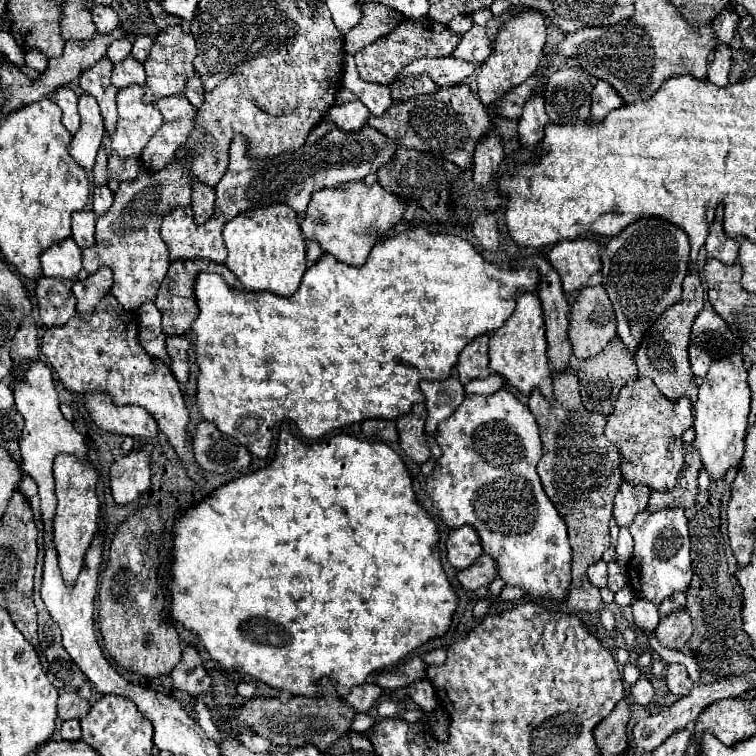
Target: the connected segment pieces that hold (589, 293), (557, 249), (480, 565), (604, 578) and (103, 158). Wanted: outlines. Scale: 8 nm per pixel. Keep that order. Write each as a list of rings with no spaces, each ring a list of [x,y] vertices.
[[[598,284],[598,286],[588,286],[582,292],[578,292],[578,298],[570,308],[570,328],[568,328],[568,338],[570,338],[574,356],[578,360],[592,358],[600,350],[604,350],[604,346],[614,336],[616,336],[616,318],[614,318],[614,308],[606,290]]]
[[[596,238],[562,240],[550,250],[548,260],[560,274],[564,292],[572,294],[588,286],[590,276],[600,272],[600,242]]]
[[[482,554],[482,558],[474,562],[474,566],[458,572],[460,584],[468,590],[478,590],[482,586],[488,586],[494,578],[496,578],[496,562],[488,554]]]
[[[598,560],[592,566],[588,566],[588,578],[596,588],[606,586],[606,582],[608,582],[608,572],[606,570],[608,570],[608,564],[604,560]]]
[[[100,148],[98,156],[96,156],[96,164],[92,168],[92,182],[94,182],[94,186],[106,186],[106,182],[108,182],[106,162],[108,162],[108,154],[104,152],[104,148]]]

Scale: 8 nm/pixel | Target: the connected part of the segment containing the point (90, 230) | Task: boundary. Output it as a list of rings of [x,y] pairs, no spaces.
[[[82,210],[72,214],[72,238],[78,242],[80,248],[94,246],[94,224],[96,224],[96,214],[92,210]]]

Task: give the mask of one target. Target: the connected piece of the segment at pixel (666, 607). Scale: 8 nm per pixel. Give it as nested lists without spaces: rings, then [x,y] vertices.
[[[676,592],[670,598],[662,600],[662,604],[658,606],[658,612],[660,612],[660,616],[666,616],[666,614],[670,614],[670,610],[682,610],[682,606],[686,606],[686,596],[684,596],[684,592]]]

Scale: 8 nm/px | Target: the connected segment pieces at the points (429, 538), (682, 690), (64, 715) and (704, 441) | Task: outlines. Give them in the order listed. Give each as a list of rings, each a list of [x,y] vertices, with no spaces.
[[[286,424],[280,432],[276,458],[270,466],[218,488],[210,498],[184,512],[176,520],[174,530],[174,562],[172,580],[168,584],[172,594],[170,616],[184,628],[194,630],[208,654],[224,668],[250,674],[270,688],[288,690],[295,696],[320,696],[320,678],[328,676],[338,680],[338,694],[346,698],[350,688],[362,684],[372,672],[398,664],[418,646],[442,636],[450,628],[458,606],[458,596],[440,564],[438,526],[434,518],[418,504],[404,460],[384,442],[364,442],[354,436],[336,434],[326,442],[314,442],[314,446],[306,446],[290,432],[290,426]]]
[[[670,664],[668,666],[668,670],[666,670],[666,686],[678,698],[686,696],[694,688],[694,684],[688,678],[688,672],[686,672],[686,668],[682,664]]]
[[[64,692],[58,698],[58,716],[62,720],[70,720],[70,718],[84,718],[90,712],[90,704],[88,700],[80,698],[74,692]]]
[[[734,352],[716,360],[710,366],[708,374],[700,380],[698,400],[694,402],[694,446],[698,448],[702,456],[702,466],[710,474],[712,482],[724,478],[730,468],[738,466],[744,454],[744,436],[750,412],[750,388],[746,378],[748,372],[744,368],[742,354]]]

